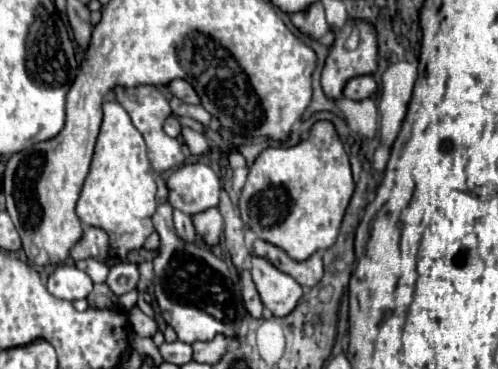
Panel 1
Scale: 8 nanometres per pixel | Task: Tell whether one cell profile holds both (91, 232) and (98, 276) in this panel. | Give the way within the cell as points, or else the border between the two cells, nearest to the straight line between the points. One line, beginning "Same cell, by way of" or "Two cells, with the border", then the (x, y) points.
Two cells, with the border (75, 263), (89, 258), (97, 259), (101, 262), (107, 262)

